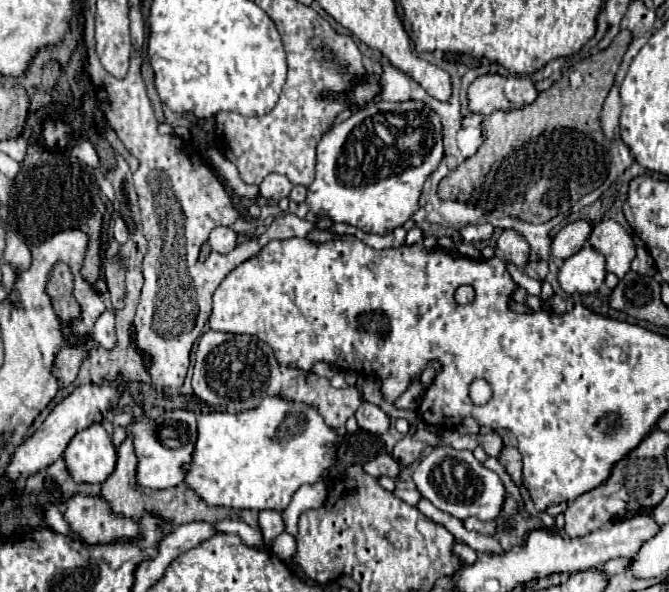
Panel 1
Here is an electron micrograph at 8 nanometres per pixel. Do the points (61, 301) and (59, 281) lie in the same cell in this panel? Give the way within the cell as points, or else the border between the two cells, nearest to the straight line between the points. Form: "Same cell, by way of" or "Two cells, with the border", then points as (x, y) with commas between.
Same cell, by way of (61, 291)

